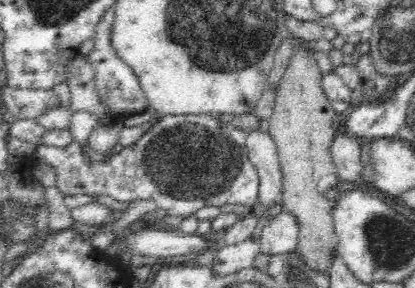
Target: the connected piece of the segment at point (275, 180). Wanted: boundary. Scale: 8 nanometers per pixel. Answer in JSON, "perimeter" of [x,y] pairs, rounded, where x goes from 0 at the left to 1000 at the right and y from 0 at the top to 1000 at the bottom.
{"perimeter":[[[593,455],[593,517],[600,556],[619,590],[624,649],[619,698],[636,722],[653,722],[680,691],[680,587],[660,486],[646,458]]]}

